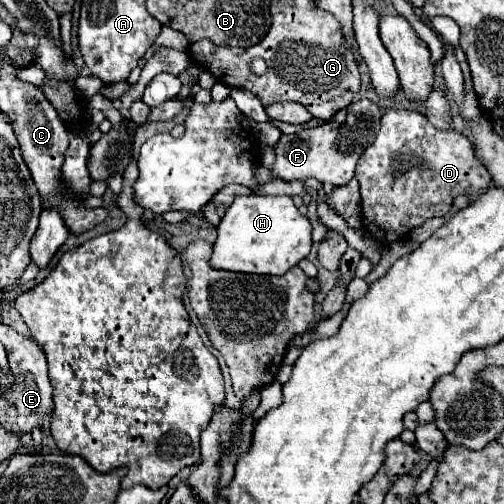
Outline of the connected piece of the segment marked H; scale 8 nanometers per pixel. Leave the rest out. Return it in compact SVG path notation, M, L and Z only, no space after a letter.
M290 195L236 197L218 223L218 237L210 265L224 271L282 275L298 265L312 249L312 221L300 215Z

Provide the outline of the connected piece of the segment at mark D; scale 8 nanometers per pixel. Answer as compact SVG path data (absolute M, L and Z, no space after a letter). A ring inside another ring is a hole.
M390 109L382 115L382 127L370 147L358 159L356 179L360 181L362 195L362 217L366 231L376 241L394 243L404 239L408 231L422 225L430 217L444 217L456 195L476 195L488 187L492 181L488 169L476 159L472 143L468 137L454 129L436 129L428 117L418 111L396 111Z

